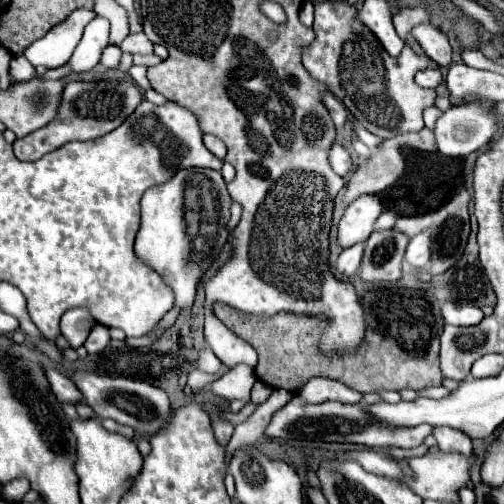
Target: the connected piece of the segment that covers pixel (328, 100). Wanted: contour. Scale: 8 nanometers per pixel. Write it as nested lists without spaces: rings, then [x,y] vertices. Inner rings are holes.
[[[327,91],[323,93],[323,105],[329,109],[329,115],[333,117],[335,127],[341,129],[341,127],[345,125],[347,117],[349,117],[349,111],[345,109],[345,105],[343,105],[339,99],[335,99],[331,93],[327,93]]]

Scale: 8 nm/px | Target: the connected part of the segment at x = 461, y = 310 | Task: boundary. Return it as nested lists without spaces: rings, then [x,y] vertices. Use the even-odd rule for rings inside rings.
[[[445,303],[441,307],[443,319],[449,325],[459,325],[459,327],[473,327],[479,325],[483,319],[483,311],[475,305],[459,305],[459,303]]]

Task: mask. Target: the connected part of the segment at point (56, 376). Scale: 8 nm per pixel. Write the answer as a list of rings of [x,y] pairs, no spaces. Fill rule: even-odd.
[[[45,367],[45,373],[47,373],[47,379],[51,383],[51,391],[55,393],[55,397],[61,401],[61,403],[79,403],[83,401],[81,397],[81,391],[77,389],[77,385],[73,385],[71,379],[63,377],[59,371],[55,371],[53,367]]]

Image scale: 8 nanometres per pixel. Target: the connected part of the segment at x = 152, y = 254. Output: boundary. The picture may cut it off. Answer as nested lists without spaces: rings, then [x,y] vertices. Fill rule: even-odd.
[[[201,167],[181,169],[171,181],[147,189],[141,199],[141,229],[135,239],[135,255],[173,289],[179,319],[189,315],[199,281],[229,239],[229,207],[231,197],[221,173]],[[189,217],[199,219],[199,235],[189,233]]]

